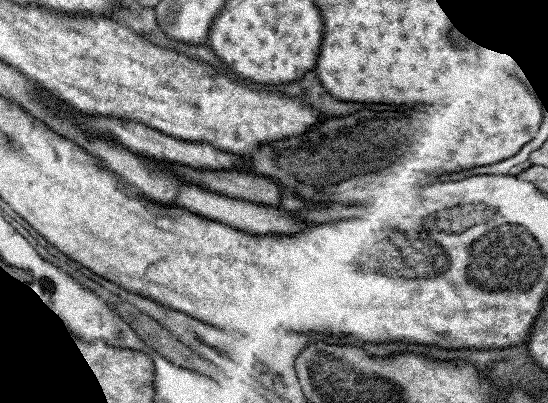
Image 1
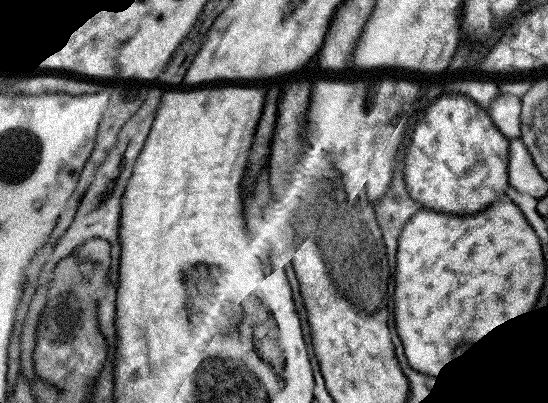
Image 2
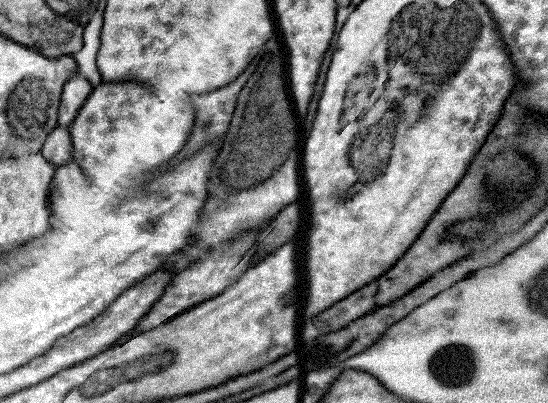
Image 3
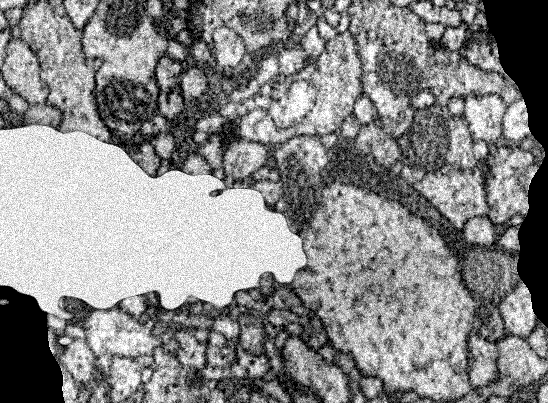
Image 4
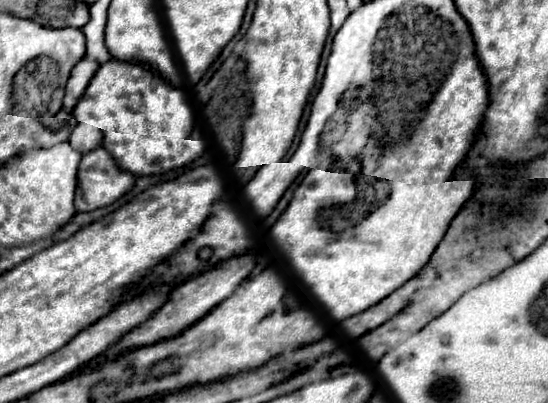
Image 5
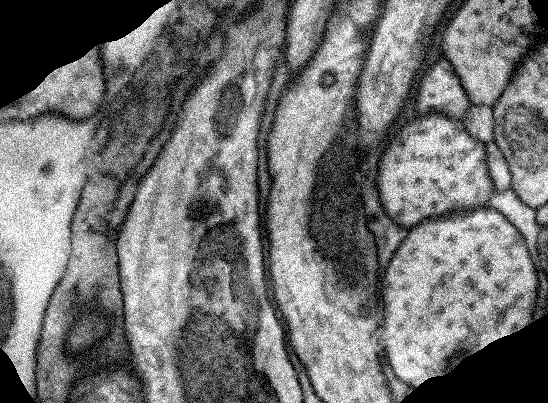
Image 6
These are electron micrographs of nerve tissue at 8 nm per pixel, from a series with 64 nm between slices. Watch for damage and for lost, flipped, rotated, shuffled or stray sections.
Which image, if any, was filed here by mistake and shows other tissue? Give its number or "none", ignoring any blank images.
4

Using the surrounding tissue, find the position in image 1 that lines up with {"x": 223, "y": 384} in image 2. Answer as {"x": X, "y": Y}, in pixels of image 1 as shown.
{"x": 486, "y": 268}

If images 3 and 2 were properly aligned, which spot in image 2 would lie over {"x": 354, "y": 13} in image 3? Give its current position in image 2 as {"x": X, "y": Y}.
{"x": 308, "y": 388}

